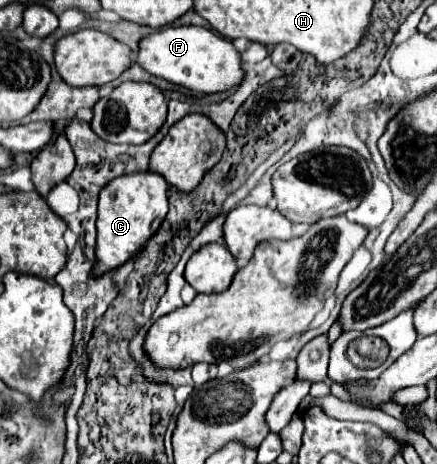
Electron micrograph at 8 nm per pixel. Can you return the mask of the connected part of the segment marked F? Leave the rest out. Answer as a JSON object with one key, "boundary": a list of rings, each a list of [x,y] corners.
{"boundary":[[[197,25],[167,27],[153,35],[147,35],[139,43],[137,63],[151,75],[163,77],[171,83],[183,85],[195,93],[217,93],[229,91],[243,79],[241,53],[231,41]]]}

